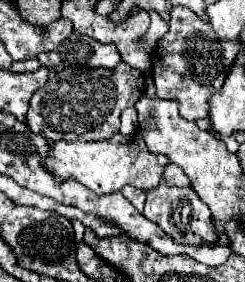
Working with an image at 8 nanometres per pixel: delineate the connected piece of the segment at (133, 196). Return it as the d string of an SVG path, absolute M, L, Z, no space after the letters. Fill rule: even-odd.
M124 186L120 192L124 194L124 198L126 198L138 212L142 212L144 200L146 200L146 194L144 194L142 190L136 190L136 188L132 188L132 186Z

